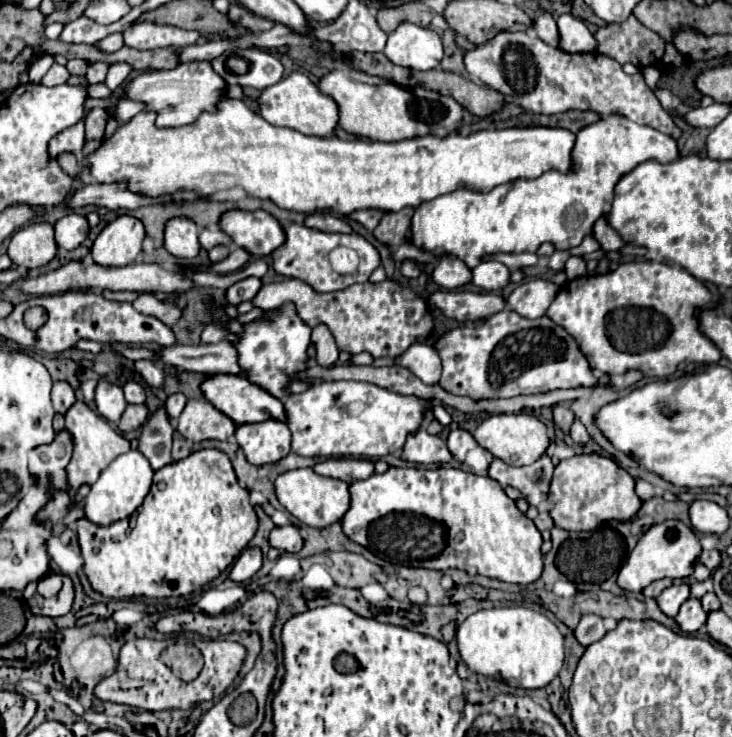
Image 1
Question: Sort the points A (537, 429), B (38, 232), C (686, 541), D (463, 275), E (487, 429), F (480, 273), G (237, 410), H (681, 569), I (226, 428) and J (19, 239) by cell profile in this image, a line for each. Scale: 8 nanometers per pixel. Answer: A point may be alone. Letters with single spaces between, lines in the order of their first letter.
A E
B J
C H
D
F
G
I

